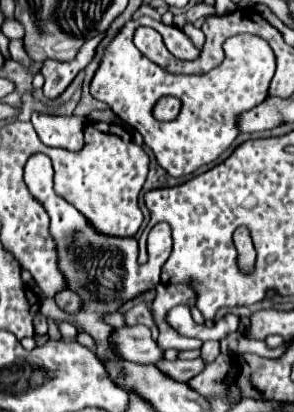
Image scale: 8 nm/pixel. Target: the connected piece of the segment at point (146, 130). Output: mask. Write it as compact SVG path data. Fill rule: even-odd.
M141 17L141 19L133 19L129 23L125 23L125 27L119 31L119 35L109 43L109 47L105 49L105 55L103 55L103 61L91 81L91 95L103 103L107 103L115 115L119 119L125 119L127 125L131 125L133 129L137 129L143 139L145 139L145 145L153 149L153 153L157 155L157 163L171 175L171 177L185 177L189 173L193 173L195 169L199 169L201 165L207 165L211 161L215 161L237 137L237 127L235 127L235 117L247 109L253 109L255 105L259 105L261 101L265 101L267 97L267 87L269 87L269 81L275 73L275 55L271 51L271 47L267 45L267 41L263 41L261 37L253 37L253 35L235 35L231 39L227 39L223 43L223 49L225 49L225 59L219 67L211 69L209 73L205 75L173 75L173 73L167 73L165 69L161 69L159 65L155 65L153 61L149 61L145 55L139 53L139 49L133 45L133 33L137 27L141 25L149 25L153 27L155 31L161 33L163 41L165 41L165 47L179 59L195 59L195 47L193 43L189 41L189 37L179 31L177 27L173 25L163 25L161 21L155 21L155 19L149 19L149 17ZM163 95L173 95L173 97L179 97L183 107L181 107L181 113L177 115L177 119L173 121L157 121L153 115L151 115L151 109L153 105L157 103L159 97Z

